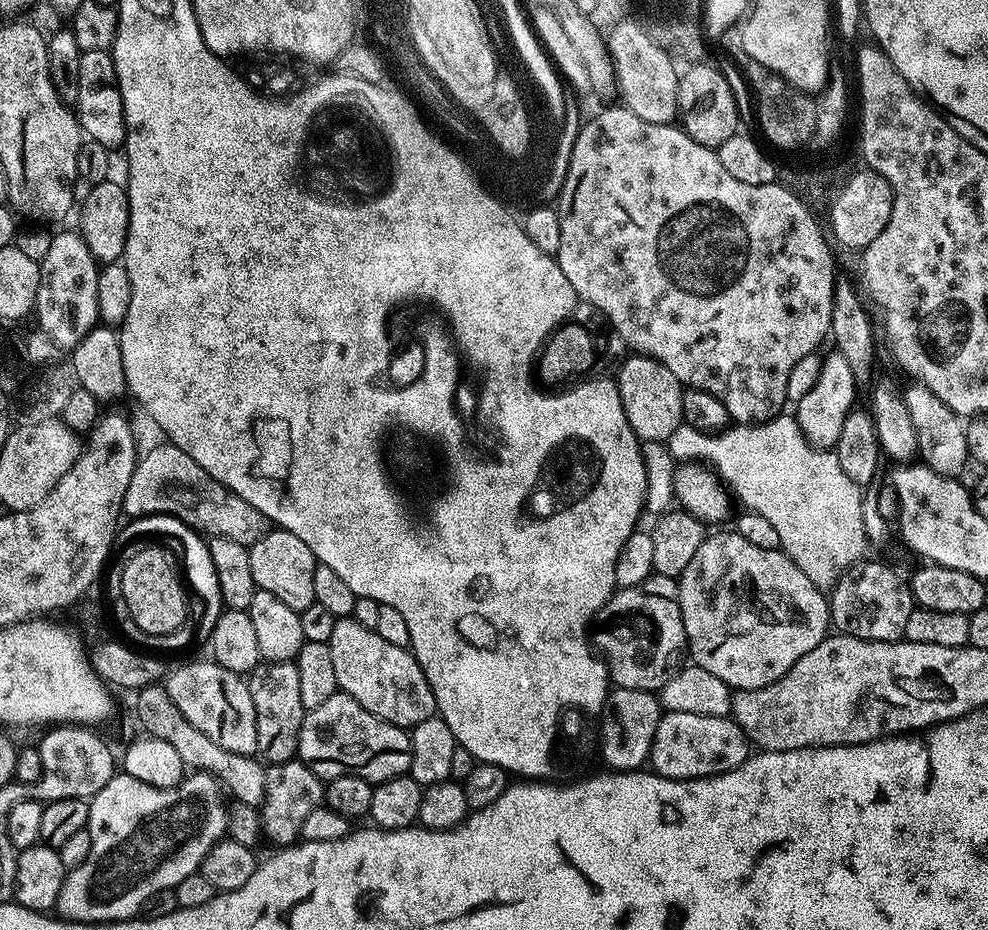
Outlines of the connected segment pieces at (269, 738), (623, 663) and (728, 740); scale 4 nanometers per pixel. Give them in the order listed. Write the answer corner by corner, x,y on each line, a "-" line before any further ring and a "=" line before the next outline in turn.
291,660
274,662
273,664
261,662
252,669
246,680
250,698
254,702
254,712
257,715
257,750
255,755
265,765
284,764
297,755
300,747
300,731
304,721
306,709
302,706
302,694
298,691
298,670
=
648,586
616,588
612,597
596,612
590,628
590,644
599,659
608,668
609,681
617,688
642,690
655,693
681,667
680,652
685,651
686,641
680,605
664,592
651,592
=
664,712
654,734
650,764
657,776
671,780
700,780
704,776
720,776
742,766
749,755
748,736
728,716

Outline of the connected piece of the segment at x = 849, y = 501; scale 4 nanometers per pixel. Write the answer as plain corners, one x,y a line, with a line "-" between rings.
781,414
764,424
736,424
719,434
702,434
682,423
667,440
666,448
680,462
689,458
703,458
707,461
723,477
727,487
744,499
745,509
762,514
762,518
772,523
774,530
778,530
782,551
796,563
802,574
806,574
806,578
810,578
816,588
835,588
840,575
865,555
861,487
842,474
842,466
838,466
835,451
819,450
808,443
800,433
795,415

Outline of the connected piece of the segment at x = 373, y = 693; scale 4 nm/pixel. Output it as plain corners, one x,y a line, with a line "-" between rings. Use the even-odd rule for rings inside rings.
351,618
337,619
334,634
330,634
327,643
330,646
330,654
334,657
334,678
337,689
354,698
358,706
370,710
370,714
399,728
411,730
418,722
430,718
436,712
436,699
432,693
432,687
426,682
420,664
408,648
386,642
386,638
376,633
376,629
362,626

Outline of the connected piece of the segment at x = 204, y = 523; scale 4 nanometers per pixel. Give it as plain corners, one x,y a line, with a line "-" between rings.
163,442
157,448
152,448
148,453
139,457
134,474
130,478
130,486
126,490
123,511
132,518
143,518
149,513
159,513
160,491
165,488
172,492
171,511
185,524
196,532
211,538
230,538
230,542
238,542
250,546
264,537
269,531
270,522
246,498
234,494
222,482
218,482
186,450
182,450
177,444

